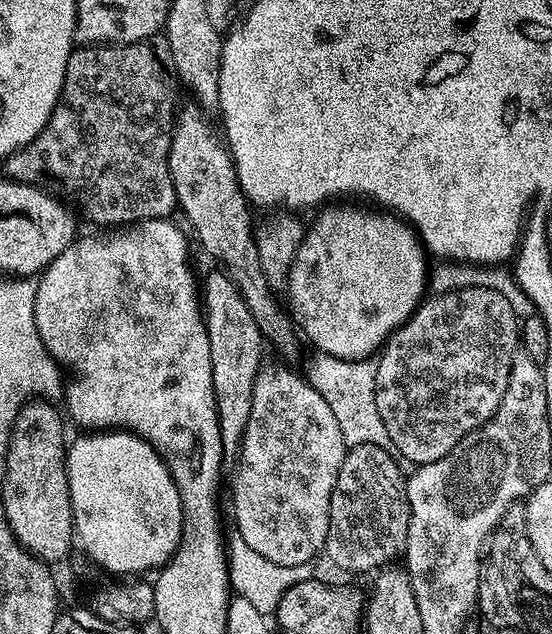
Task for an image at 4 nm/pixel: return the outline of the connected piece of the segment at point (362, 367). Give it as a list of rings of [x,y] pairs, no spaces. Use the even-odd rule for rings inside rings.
[[[313,353],[304,377],[308,384],[330,405],[334,418],[347,447],[364,443],[382,444],[385,437],[385,424],[378,414],[376,400],[377,359],[366,357],[360,360],[338,359],[334,355]]]

